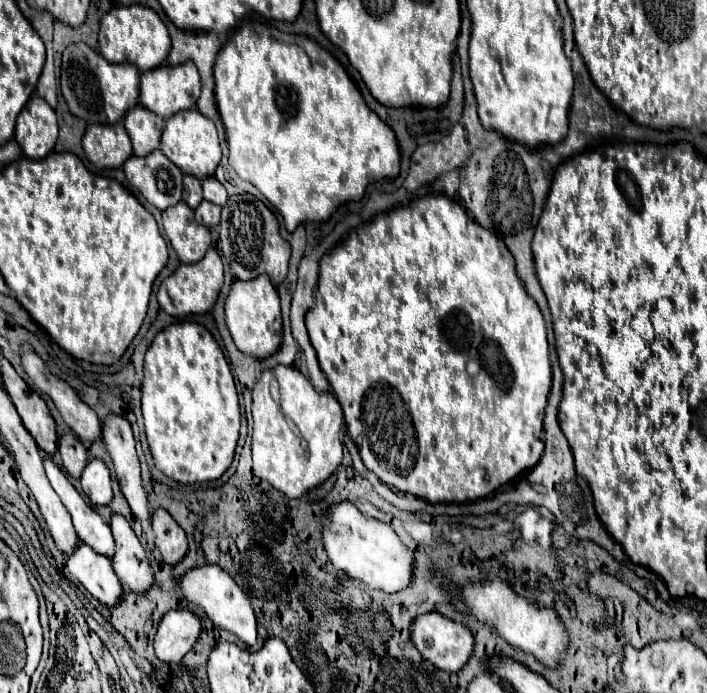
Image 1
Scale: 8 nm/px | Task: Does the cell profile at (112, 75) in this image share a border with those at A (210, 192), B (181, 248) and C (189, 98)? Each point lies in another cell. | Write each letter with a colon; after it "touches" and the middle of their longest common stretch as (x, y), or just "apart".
A: apart
B: apart
C: touches (138, 88)

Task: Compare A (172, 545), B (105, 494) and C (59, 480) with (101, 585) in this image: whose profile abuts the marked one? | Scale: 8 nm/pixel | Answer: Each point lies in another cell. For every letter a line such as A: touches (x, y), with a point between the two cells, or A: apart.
A: apart
B: apart
C: touches (93, 548)

